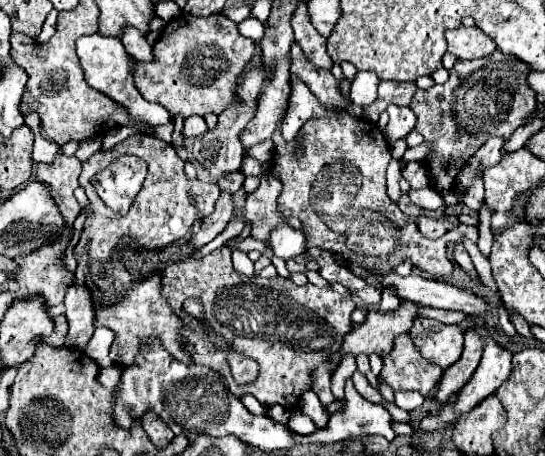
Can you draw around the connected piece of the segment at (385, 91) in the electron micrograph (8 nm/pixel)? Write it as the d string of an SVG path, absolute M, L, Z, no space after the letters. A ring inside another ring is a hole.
M385 80L385 82L379 84L379 96L377 96L377 100L363 110L363 118L375 124L375 122L379 120L379 114L381 114L389 104L409 106L415 92L417 92L417 84L415 84L415 82Z

